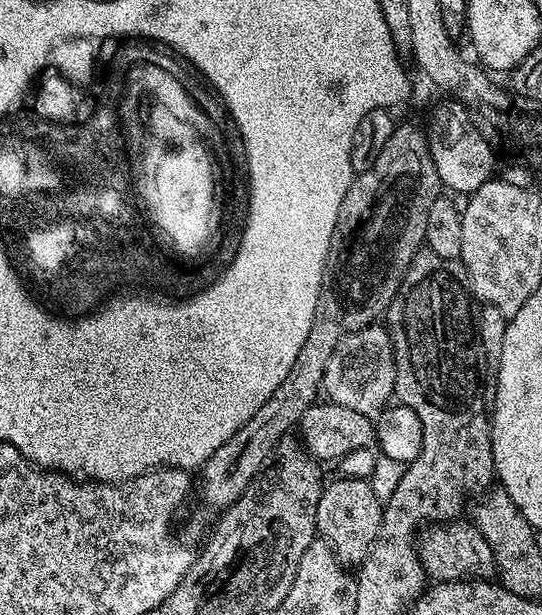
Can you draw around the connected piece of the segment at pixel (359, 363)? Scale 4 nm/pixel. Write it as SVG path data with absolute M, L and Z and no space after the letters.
M372 324L345 336L325 368L321 390L332 403L368 416L388 405L395 393L395 353L386 329Z

